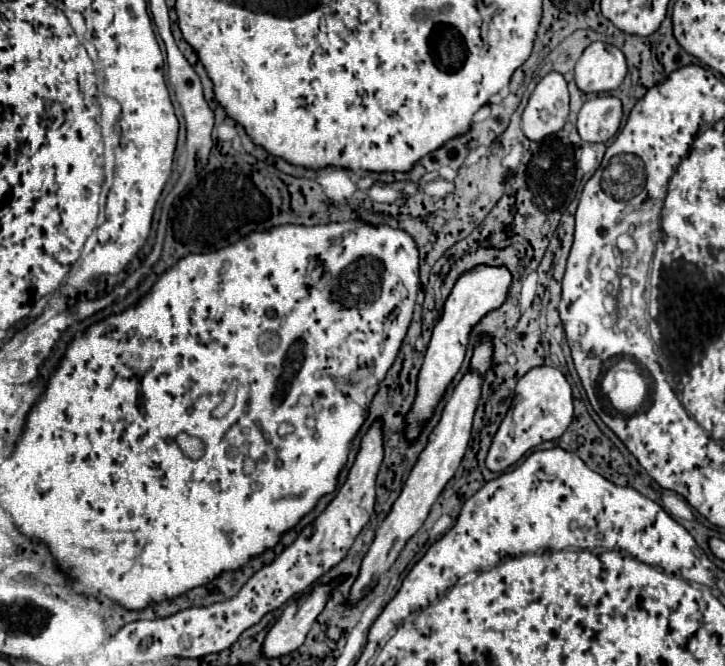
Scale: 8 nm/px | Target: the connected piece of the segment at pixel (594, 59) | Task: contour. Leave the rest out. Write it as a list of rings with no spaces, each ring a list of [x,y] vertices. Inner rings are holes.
[[[591,43],[575,65],[575,83],[583,93],[617,89],[627,75],[625,55],[607,43]]]

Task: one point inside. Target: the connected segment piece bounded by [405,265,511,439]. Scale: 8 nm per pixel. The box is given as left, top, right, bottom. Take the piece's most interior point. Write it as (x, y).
(482, 289)

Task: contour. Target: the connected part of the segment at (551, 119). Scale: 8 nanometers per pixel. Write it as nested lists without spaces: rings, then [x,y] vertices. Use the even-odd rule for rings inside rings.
[[[549,73],[535,87],[523,111],[521,129],[527,139],[541,141],[543,137],[561,131],[561,127],[567,121],[567,113],[569,113],[567,83],[563,75]]]

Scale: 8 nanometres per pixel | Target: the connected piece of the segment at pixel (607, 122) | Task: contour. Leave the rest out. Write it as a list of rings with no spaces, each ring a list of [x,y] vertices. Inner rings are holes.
[[[595,97],[585,101],[577,117],[577,131],[587,143],[607,143],[619,129],[623,107],[617,97]]]

